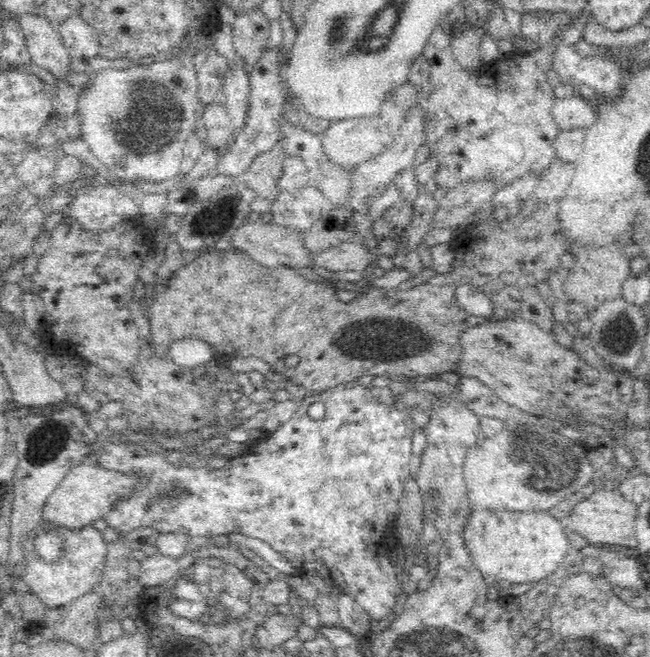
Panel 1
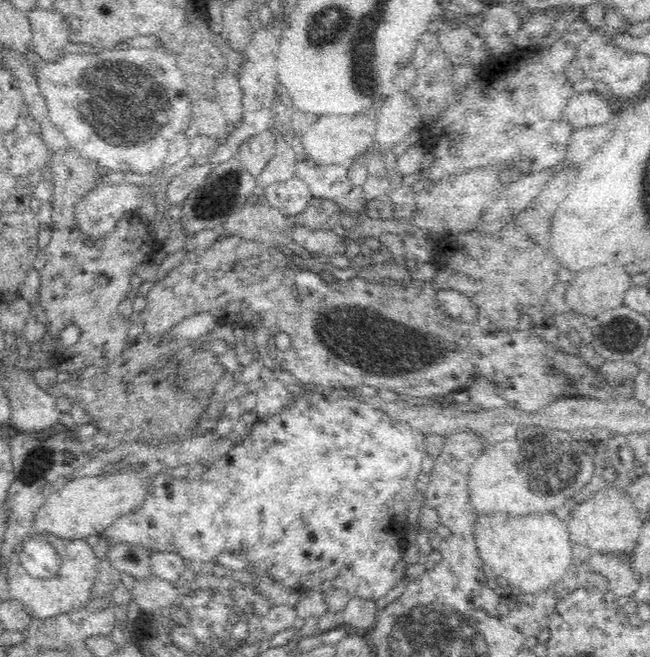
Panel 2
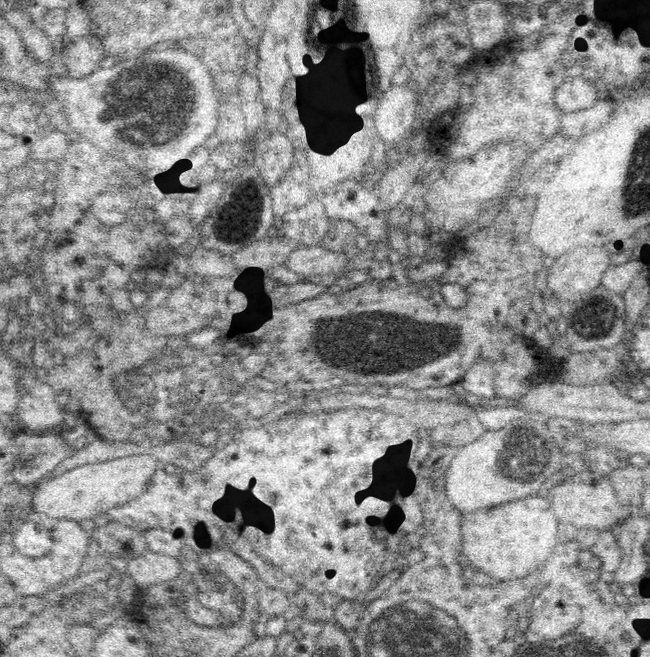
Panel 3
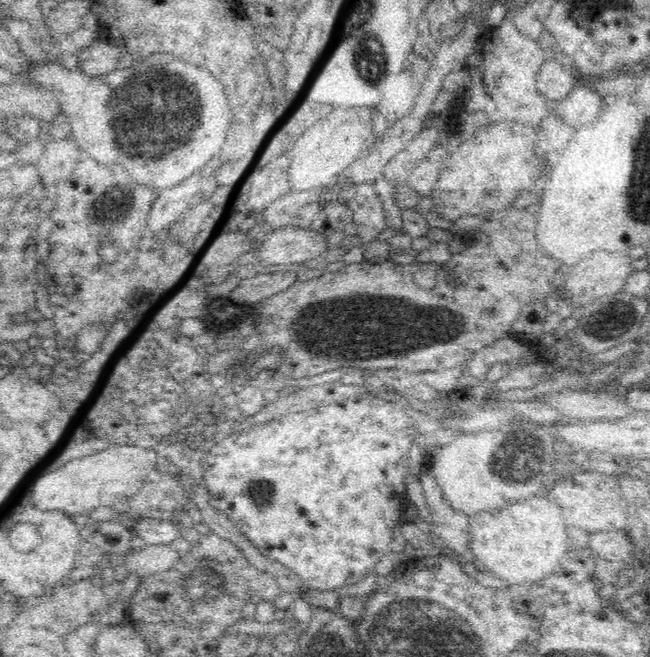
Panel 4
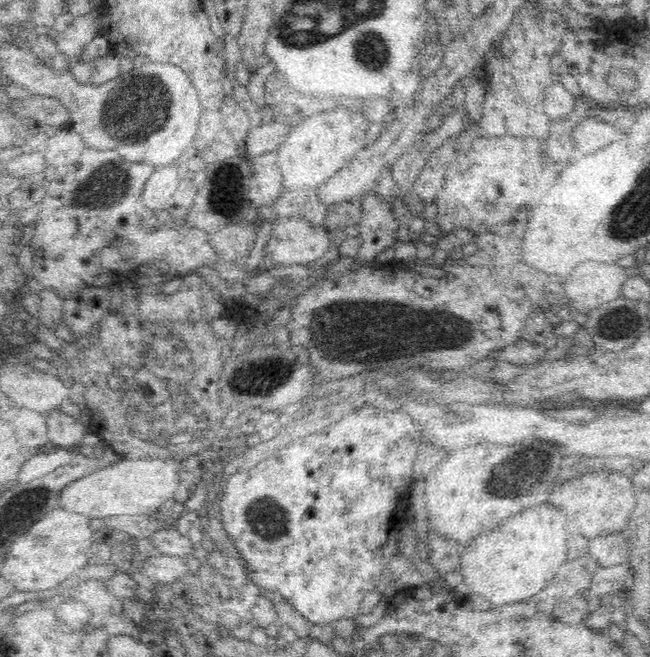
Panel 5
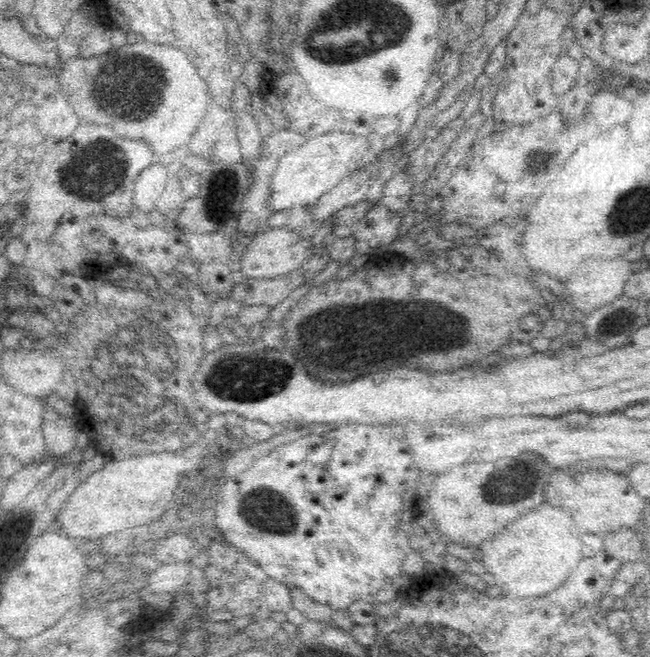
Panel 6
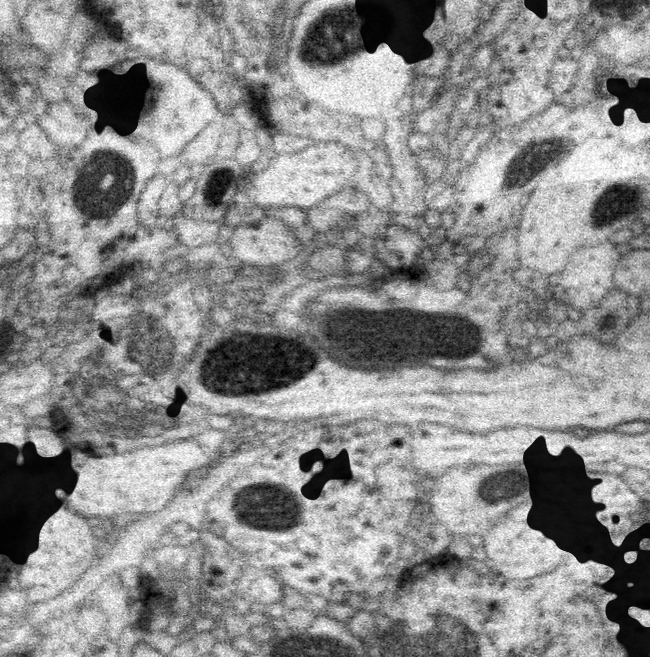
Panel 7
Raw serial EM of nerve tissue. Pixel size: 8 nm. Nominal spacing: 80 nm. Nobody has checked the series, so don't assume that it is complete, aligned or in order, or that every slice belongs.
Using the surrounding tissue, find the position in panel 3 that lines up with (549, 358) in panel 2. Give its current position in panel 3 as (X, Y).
(530, 346)

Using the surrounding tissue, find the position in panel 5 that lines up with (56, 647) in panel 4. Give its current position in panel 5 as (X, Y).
(65, 646)

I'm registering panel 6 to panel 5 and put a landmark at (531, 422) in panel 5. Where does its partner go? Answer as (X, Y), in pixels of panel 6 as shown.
(523, 428)

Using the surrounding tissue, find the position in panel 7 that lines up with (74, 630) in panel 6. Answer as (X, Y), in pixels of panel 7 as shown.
(94, 595)

